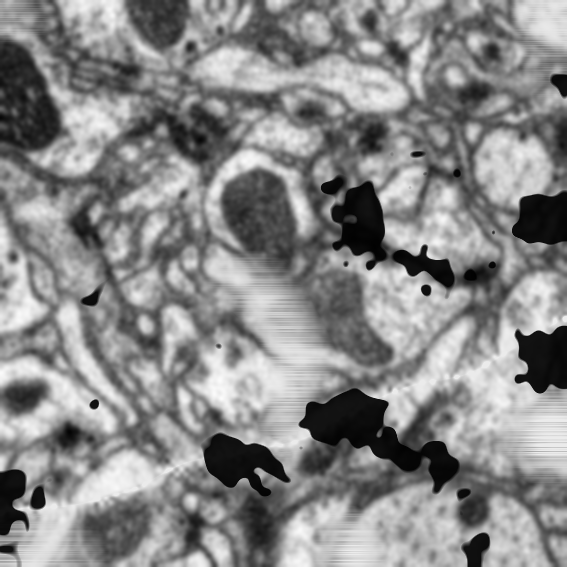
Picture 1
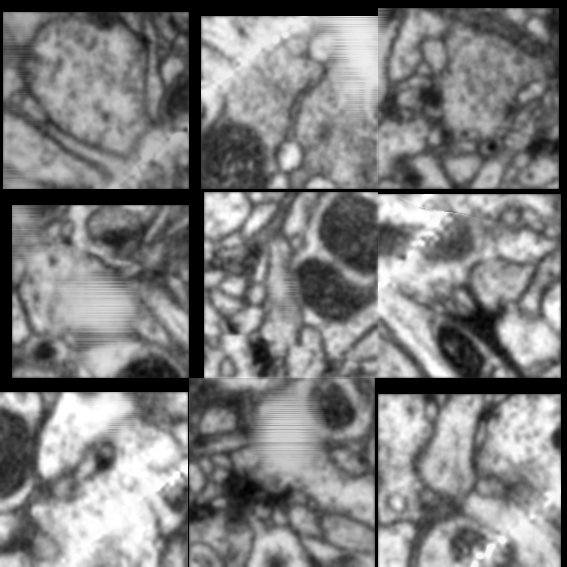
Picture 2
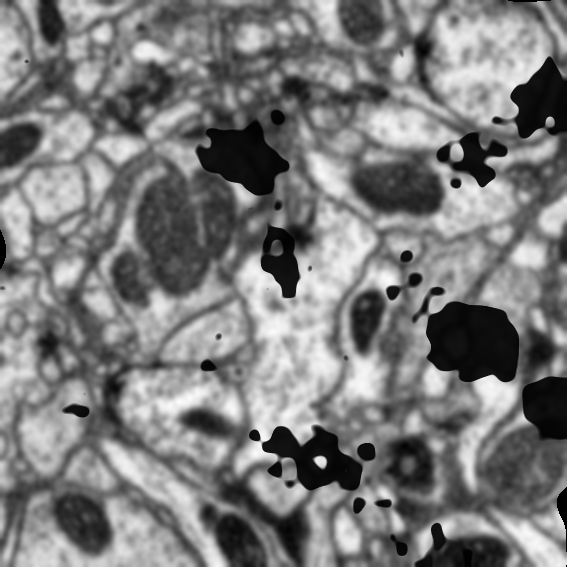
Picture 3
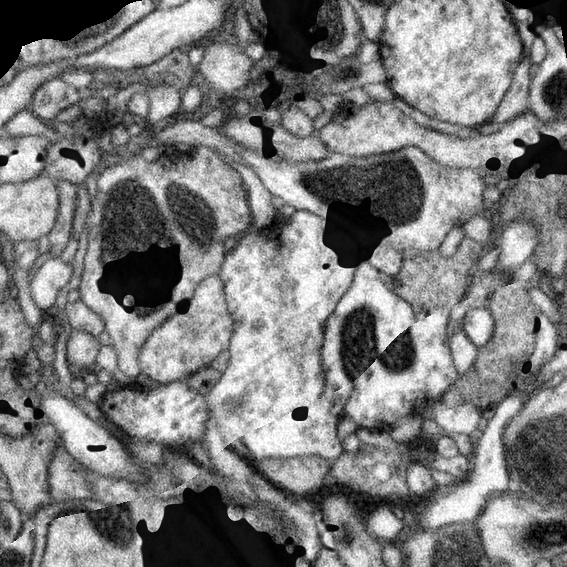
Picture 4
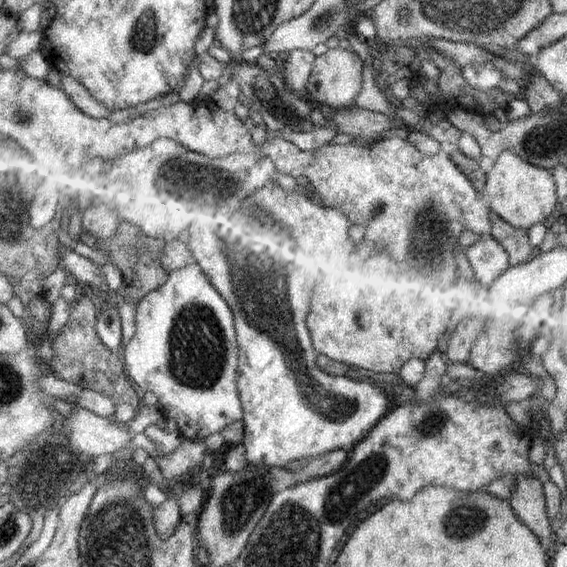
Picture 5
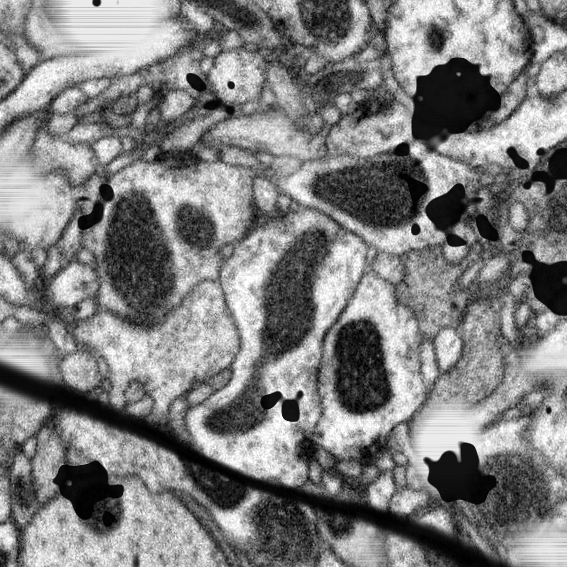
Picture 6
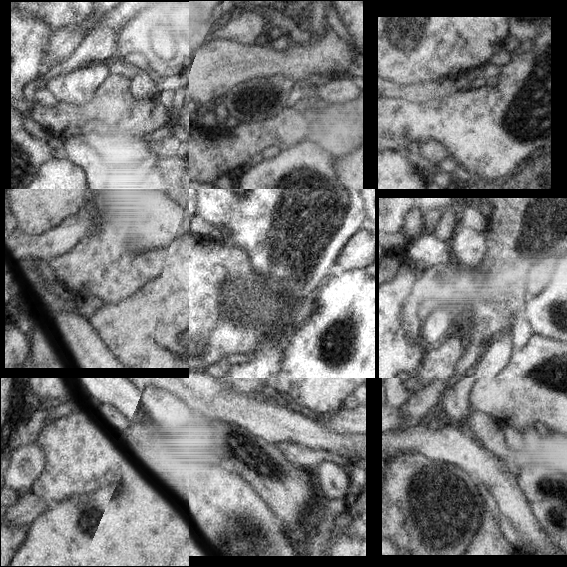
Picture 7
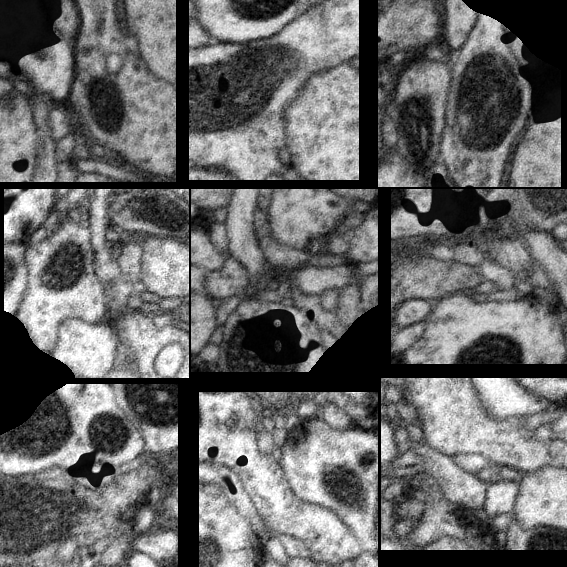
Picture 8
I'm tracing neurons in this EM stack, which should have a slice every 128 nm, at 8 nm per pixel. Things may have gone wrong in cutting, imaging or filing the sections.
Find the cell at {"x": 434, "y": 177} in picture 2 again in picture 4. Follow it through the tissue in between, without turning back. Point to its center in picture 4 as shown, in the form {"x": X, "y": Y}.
{"x": 60, "y": 237}

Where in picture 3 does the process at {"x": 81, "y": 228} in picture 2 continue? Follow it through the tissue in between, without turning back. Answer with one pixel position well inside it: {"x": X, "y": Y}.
{"x": 436, "y": 378}

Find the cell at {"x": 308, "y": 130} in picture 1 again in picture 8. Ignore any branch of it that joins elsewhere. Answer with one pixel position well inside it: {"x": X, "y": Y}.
{"x": 454, "y": 420}

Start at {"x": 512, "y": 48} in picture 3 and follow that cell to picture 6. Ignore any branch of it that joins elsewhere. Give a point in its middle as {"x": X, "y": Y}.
{"x": 455, "y": 44}

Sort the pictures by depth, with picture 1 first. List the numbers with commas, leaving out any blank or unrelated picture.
1, 7, 8, 5, 6, 4, 3, 2

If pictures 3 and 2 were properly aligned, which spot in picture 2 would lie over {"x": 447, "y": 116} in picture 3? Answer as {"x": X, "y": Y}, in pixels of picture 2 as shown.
{"x": 44, "y": 126}

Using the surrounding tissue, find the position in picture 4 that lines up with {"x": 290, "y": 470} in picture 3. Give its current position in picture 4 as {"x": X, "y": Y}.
{"x": 315, "y": 451}

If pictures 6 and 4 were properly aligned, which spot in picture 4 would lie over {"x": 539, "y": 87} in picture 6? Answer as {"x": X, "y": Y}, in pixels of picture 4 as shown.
{"x": 527, "y": 87}

